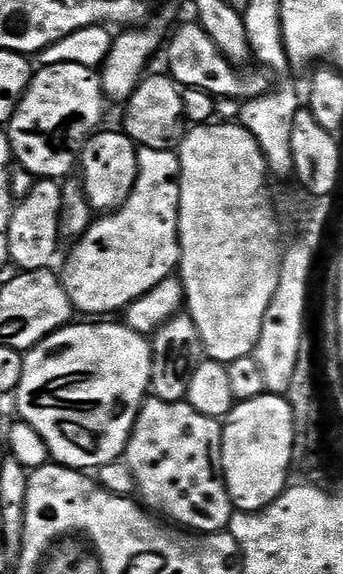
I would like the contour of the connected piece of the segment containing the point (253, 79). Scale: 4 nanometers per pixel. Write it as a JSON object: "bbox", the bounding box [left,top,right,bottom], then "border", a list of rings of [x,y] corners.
{"bbox":[166,23,270,99],"border":[[[199,23],[192,25],[184,25],[172,37],[172,42],[167,42],[166,53],[168,49],[168,68],[167,72],[171,78],[180,87],[190,89],[204,89],[211,97],[217,99],[251,99],[253,97],[261,97],[262,94],[269,92],[270,80],[269,74],[263,68],[252,67],[239,77],[237,66],[230,64],[222,55],[222,51],[218,51],[218,47],[214,47],[214,39],[210,39],[210,35],[206,35],[204,28]]]}

